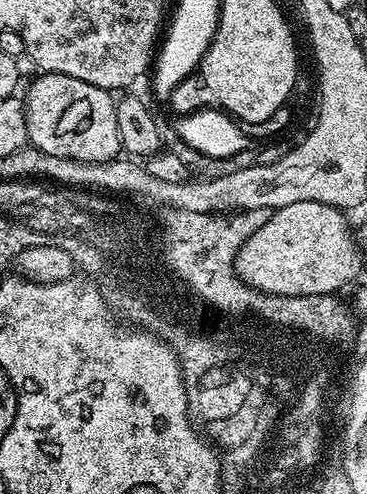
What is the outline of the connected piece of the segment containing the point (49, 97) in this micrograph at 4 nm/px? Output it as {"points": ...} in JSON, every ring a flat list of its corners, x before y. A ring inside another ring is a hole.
{"points":[[42,73,30,85,30,90,24,96,24,108,26,111,26,136,29,144,35,149,44,151,48,155,60,155,64,159,76,159,84,163,100,163,101,161,113,161,122,153,122,144,120,143,120,131,116,127,116,101,111,90,101,89,92,83,84,83,84,79,72,79,72,75,60,75,59,73]]}

